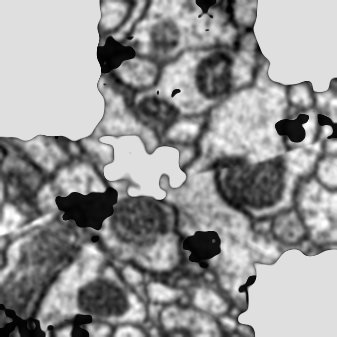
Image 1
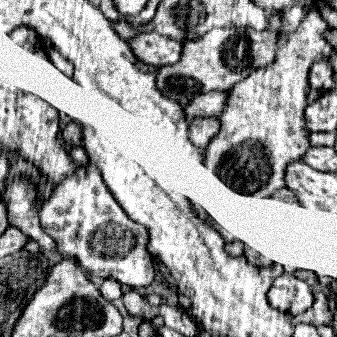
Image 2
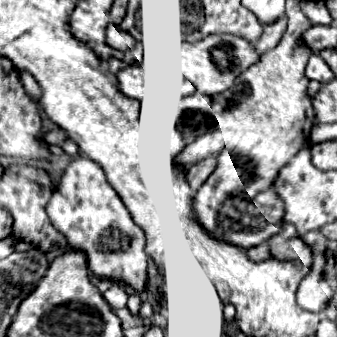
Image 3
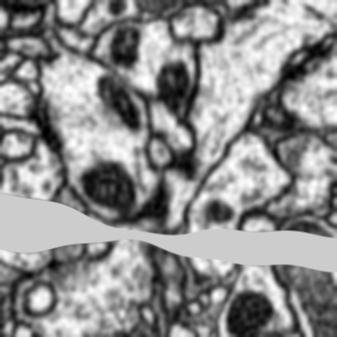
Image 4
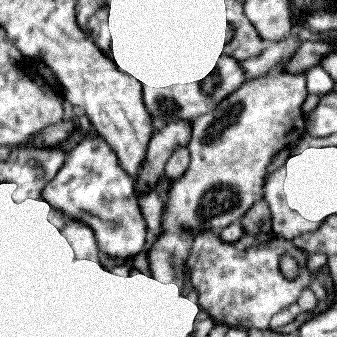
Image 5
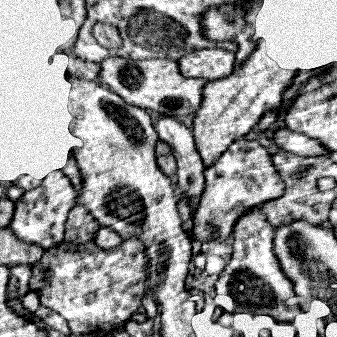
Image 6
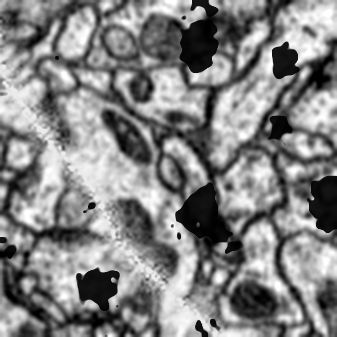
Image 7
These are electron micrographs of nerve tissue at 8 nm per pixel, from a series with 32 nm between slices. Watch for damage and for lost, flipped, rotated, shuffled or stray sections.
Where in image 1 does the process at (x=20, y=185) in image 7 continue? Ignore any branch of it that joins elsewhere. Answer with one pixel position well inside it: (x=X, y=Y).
(x=332, y=217)

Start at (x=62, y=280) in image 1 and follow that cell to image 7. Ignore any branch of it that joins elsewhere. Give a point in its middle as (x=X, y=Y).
(x=257, y=295)

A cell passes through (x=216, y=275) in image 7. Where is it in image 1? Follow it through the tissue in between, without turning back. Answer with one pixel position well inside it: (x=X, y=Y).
(x=132, y=276)

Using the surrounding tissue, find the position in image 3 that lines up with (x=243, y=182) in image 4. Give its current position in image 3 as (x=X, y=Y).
(x=88, y=210)

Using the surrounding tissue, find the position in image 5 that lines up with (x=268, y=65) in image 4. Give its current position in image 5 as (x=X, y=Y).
(x=77, y=82)

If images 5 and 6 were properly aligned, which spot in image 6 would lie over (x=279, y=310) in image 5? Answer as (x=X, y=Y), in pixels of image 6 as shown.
(x=57, y=316)

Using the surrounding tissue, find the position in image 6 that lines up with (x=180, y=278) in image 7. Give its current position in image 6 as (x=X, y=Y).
(x=178, y=265)

